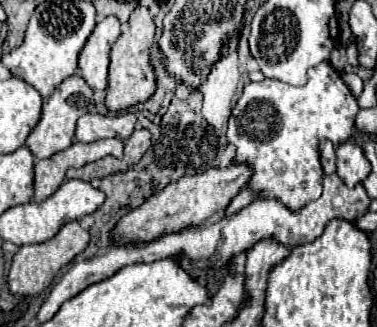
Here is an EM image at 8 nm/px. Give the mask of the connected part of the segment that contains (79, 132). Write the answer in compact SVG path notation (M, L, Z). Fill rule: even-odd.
M87 113L77 119L75 139L81 143L93 143L107 137L117 137L125 141L133 133L135 121L137 119L133 113L121 113L121 115Z

